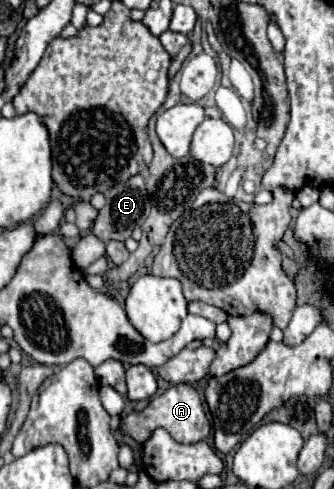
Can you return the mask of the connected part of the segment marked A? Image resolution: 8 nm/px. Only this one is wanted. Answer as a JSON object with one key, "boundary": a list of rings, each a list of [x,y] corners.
{"boundary":[[[174,384],[174,386],[170,386],[164,394],[154,396],[150,400],[150,404],[142,412],[132,412],[132,414],[124,416],[122,422],[120,422],[120,430],[124,434],[130,434],[138,444],[144,444],[144,440],[150,436],[150,432],[154,428],[166,428],[170,432],[170,436],[180,444],[200,442],[212,430],[210,422],[208,422],[208,418],[204,414],[200,394],[190,384]]]}

